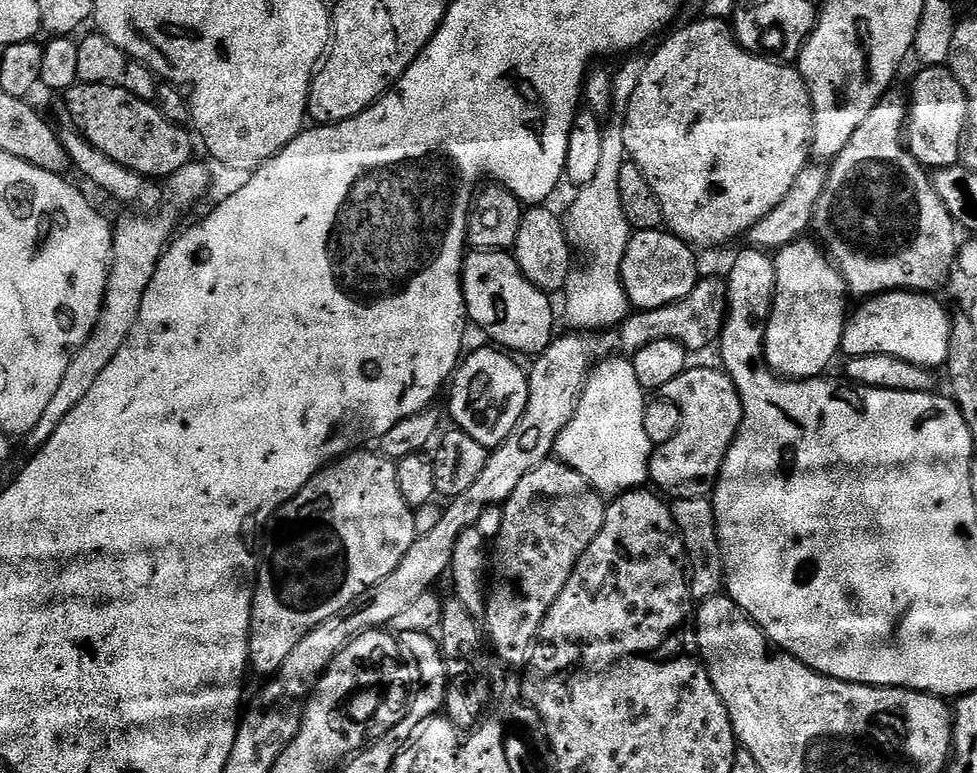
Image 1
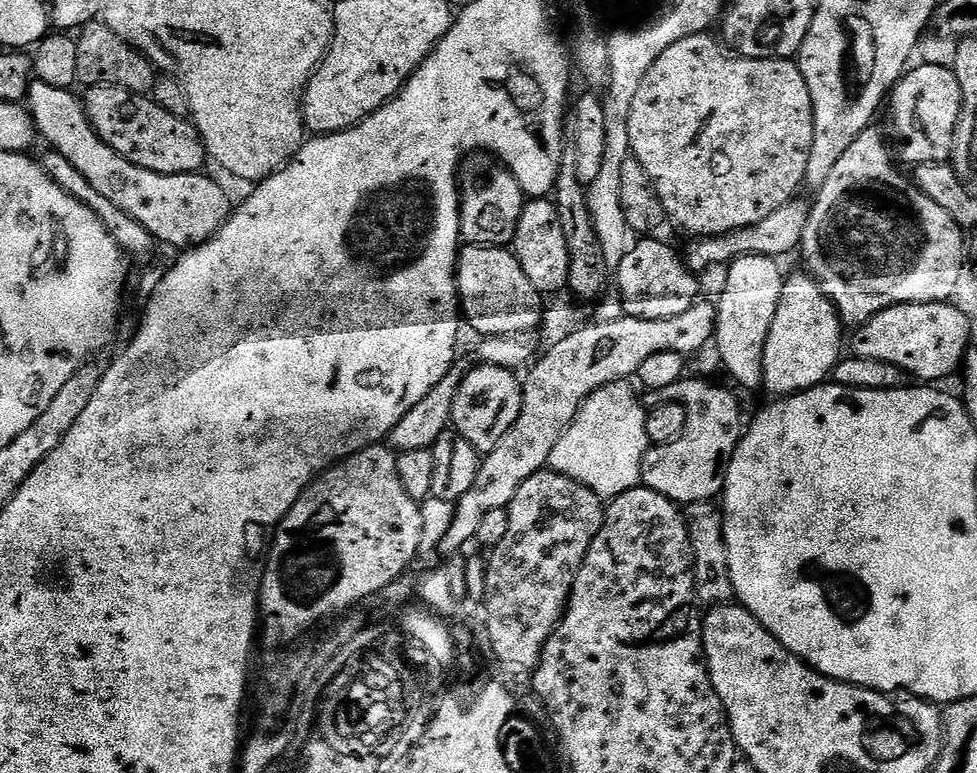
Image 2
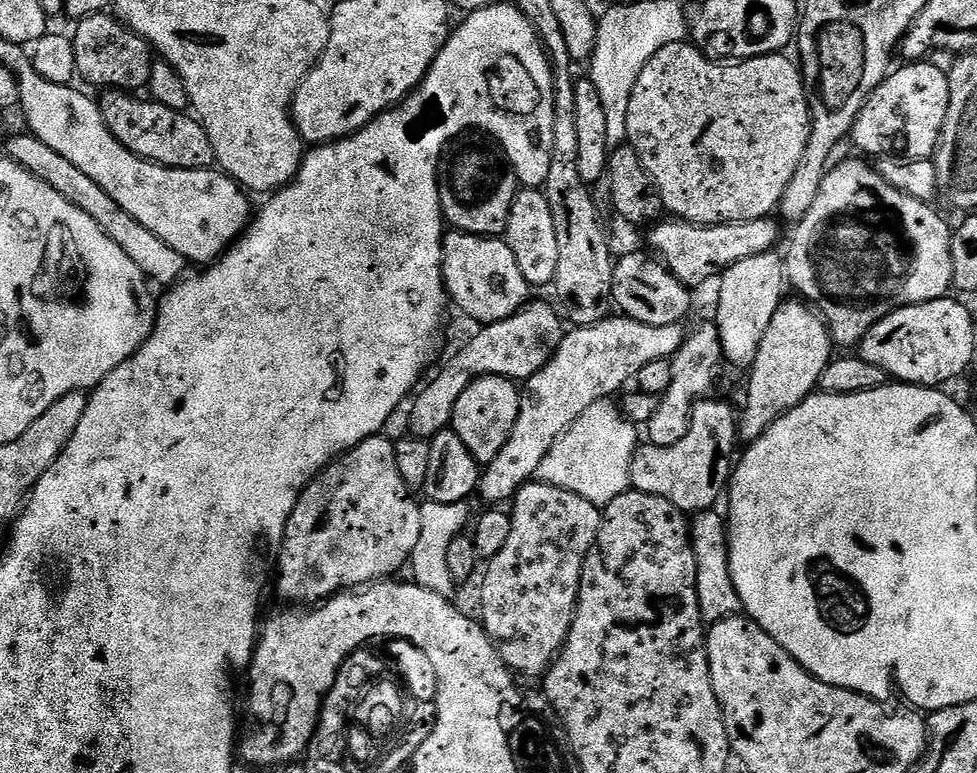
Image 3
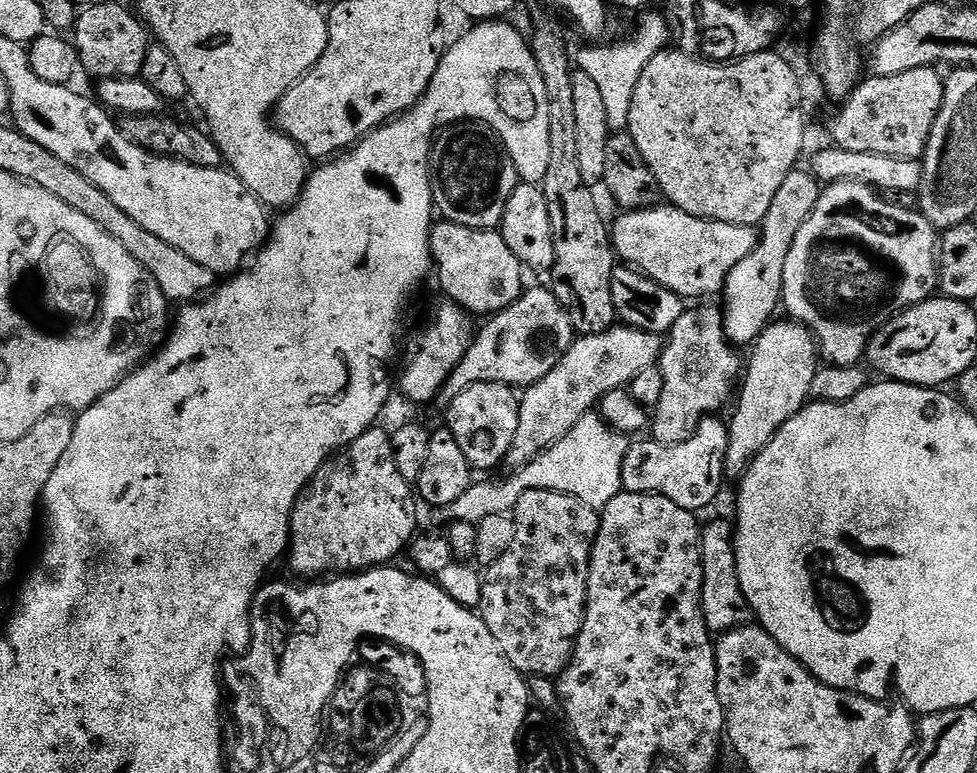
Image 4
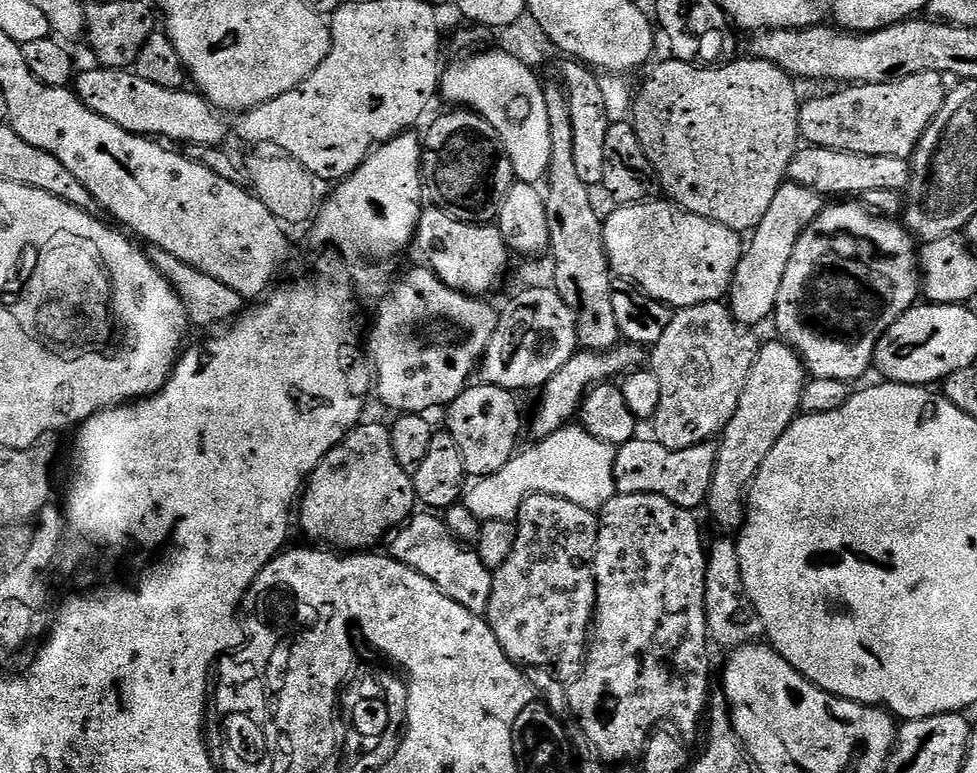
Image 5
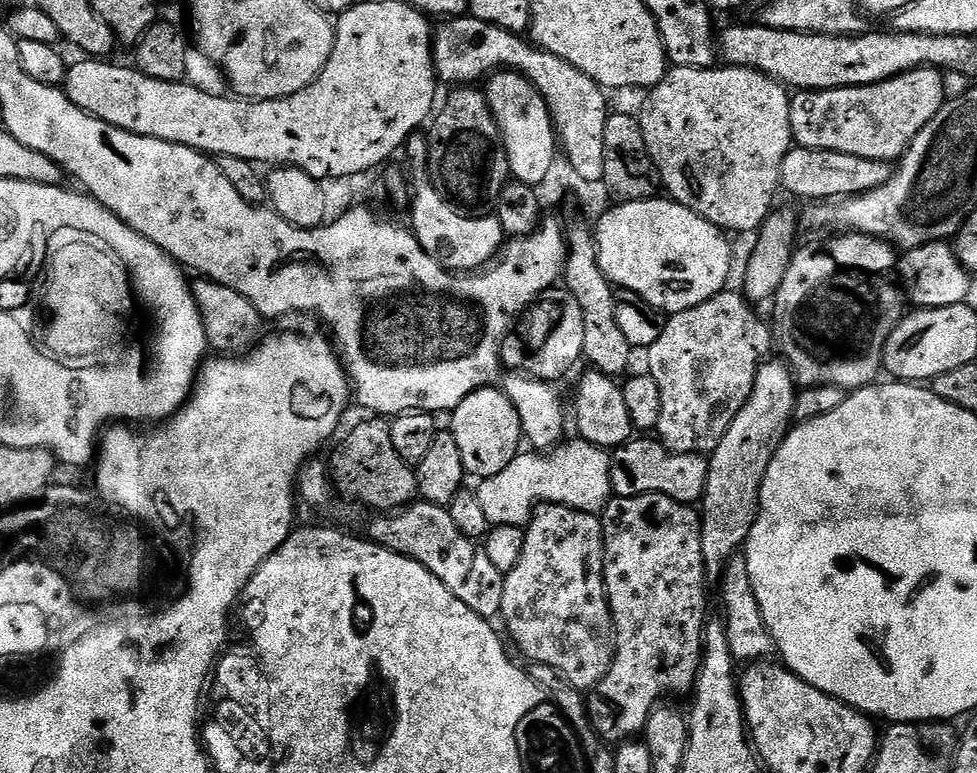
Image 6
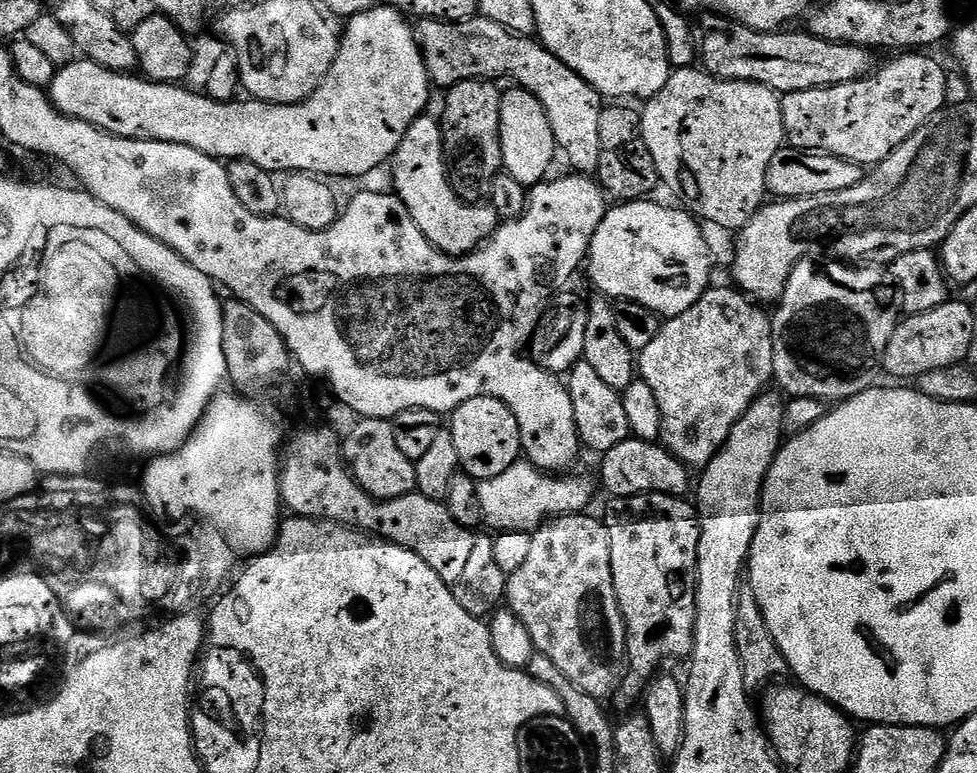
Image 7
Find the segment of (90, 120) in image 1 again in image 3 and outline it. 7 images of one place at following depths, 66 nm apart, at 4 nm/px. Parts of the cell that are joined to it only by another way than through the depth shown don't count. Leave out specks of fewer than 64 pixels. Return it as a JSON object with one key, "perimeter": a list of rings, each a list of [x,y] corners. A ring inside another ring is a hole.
{"perimeter":[[[108,90],[99,97],[100,113],[114,138],[134,154],[151,164],[160,164],[164,168],[178,170],[202,170],[216,164],[214,146],[195,115],[188,112],[170,110],[156,100],[143,98],[119,90]]]}

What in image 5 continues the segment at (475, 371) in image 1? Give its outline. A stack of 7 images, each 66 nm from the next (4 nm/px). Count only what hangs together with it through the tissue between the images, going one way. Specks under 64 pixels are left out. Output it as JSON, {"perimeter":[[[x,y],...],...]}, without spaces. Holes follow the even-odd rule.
{"perimeter":[[[476,382],[465,388],[462,394],[458,394],[458,398],[454,398],[452,404],[447,405],[446,431],[454,438],[454,442],[458,442],[458,450],[462,450],[462,462],[466,462],[469,477],[479,478],[498,474],[498,470],[502,470],[502,466],[506,466],[506,462],[510,462],[516,455],[516,443],[520,440],[520,408],[516,405],[516,400],[517,397],[505,388]]]}

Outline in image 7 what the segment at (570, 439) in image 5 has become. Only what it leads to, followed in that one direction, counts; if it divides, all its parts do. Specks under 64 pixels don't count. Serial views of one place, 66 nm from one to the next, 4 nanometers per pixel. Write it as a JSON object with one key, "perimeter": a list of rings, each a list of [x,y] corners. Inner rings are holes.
{"perimeter":[[[517,462],[498,478],[479,481],[480,497],[484,507],[487,527],[500,532],[527,532],[540,527],[545,520],[554,516],[580,514],[592,500],[592,488],[580,476],[560,480],[559,475],[549,474],[527,462]]]}

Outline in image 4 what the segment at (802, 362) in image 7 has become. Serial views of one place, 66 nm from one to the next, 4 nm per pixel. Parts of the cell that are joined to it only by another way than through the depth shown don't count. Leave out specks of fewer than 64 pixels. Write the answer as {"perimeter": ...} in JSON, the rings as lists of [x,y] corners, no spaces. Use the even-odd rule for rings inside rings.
{"perimeter":[[[843,180],[842,182],[838,182],[837,184],[827,185],[821,191],[820,197],[818,198],[818,202],[814,206],[814,210],[810,214],[810,218],[806,218],[806,222],[802,222],[802,230],[798,230],[798,234],[794,234],[794,246],[790,246],[790,254],[786,257],[786,266],[782,269],[782,308],[795,323],[803,324],[805,328],[808,329],[809,332],[812,333],[816,338],[816,342],[818,345],[818,352],[821,357],[827,363],[837,364],[838,366],[856,366],[861,363],[865,359],[866,353],[868,351],[868,344],[872,340],[872,336],[877,332],[883,324],[888,323],[888,321],[893,320],[896,316],[900,315],[901,312],[907,310],[907,308],[913,308],[914,305],[920,304],[926,299],[929,299],[937,291],[938,288],[938,230],[933,226],[933,224],[923,216],[919,210],[915,207],[912,208],[903,208],[900,204],[891,204],[891,199],[885,198],[877,189],[872,188],[869,184],[859,184],[858,182],[854,182],[853,180]]]}

